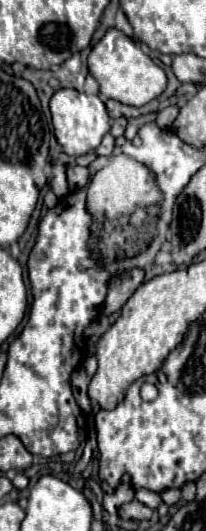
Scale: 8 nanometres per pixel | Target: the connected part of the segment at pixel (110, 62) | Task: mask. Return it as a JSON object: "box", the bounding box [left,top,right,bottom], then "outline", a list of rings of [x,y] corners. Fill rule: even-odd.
{"box":[88,29,166,107],"outline":[[[108,29],[106,35],[92,47],[88,69],[98,81],[100,93],[124,105],[142,107],[152,99],[158,99],[160,93],[166,89],[166,73],[142,51],[142,47],[134,39],[126,37],[118,29]]]}

